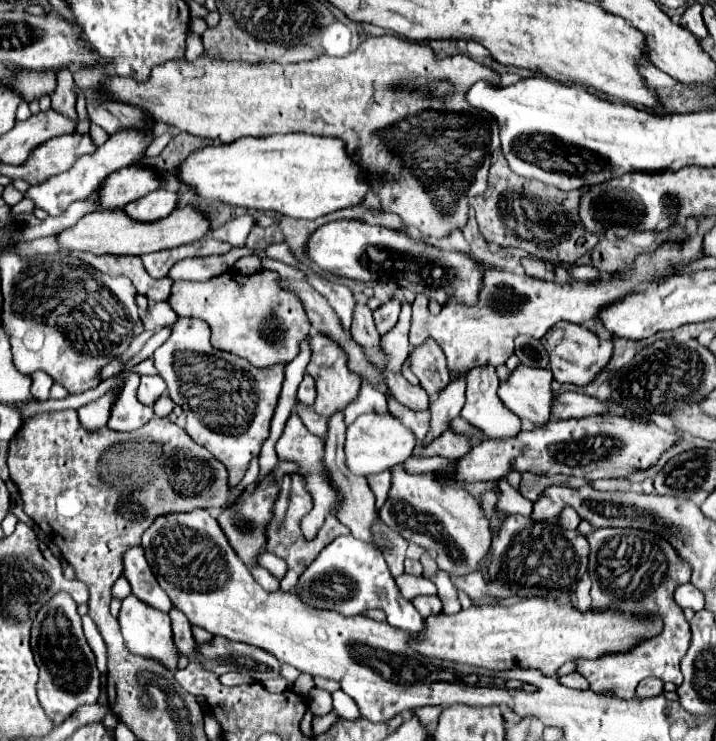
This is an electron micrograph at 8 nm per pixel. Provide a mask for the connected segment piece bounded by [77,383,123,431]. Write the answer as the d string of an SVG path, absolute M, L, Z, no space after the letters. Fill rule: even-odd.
M123 383L117 385L115 389L111 389L107 395L99 397L97 401L87 403L87 405L83 405L83 407L77 409L79 421L81 421L81 425L83 425L87 431L97 431L97 429L101 429L101 427L107 425L111 401L113 401L113 393L115 393L117 389L121 389L121 387L123 387Z

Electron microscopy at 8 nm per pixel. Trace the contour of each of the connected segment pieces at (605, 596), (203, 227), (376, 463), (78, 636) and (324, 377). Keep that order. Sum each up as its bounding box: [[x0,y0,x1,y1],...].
[[574,527,691,699],[55,205,209,255],[345,413,417,477],[31,593,101,725],[307,333,361,419]]

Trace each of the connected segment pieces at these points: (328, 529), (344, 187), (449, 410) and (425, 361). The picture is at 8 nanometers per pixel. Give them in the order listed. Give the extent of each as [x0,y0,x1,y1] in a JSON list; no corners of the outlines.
[[267,473,347,591],[175,133,369,219],[423,377,465,445],[407,339,451,401]]

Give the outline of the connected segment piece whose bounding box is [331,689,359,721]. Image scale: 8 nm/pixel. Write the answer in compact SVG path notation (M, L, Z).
M341 689L331 693L331 695L333 695L333 707L335 707L337 715L341 715L345 719L351 719L351 721L359 719L359 709L357 709L357 705L353 703L353 699L349 695L345 695Z

